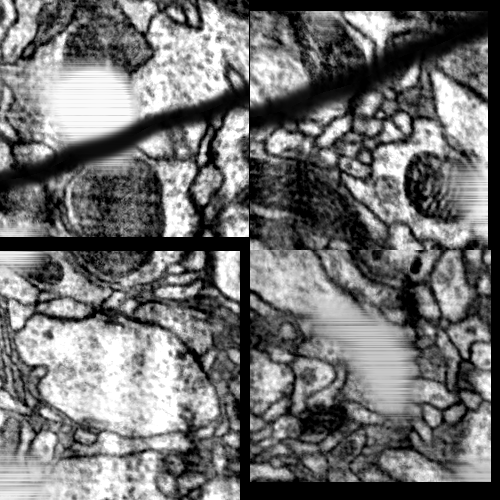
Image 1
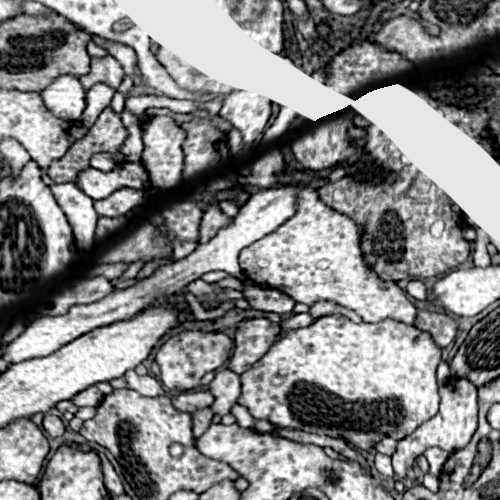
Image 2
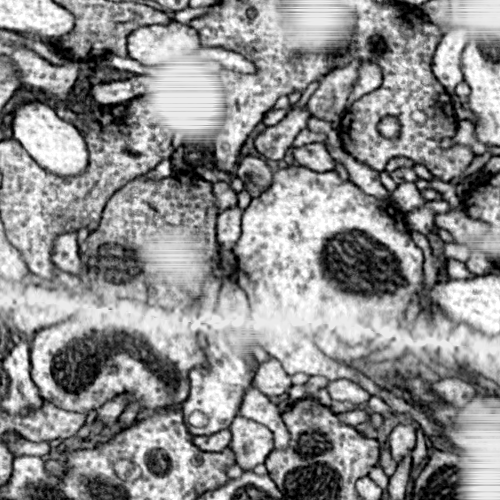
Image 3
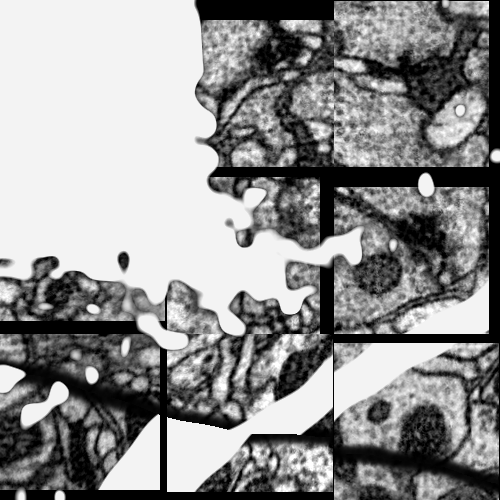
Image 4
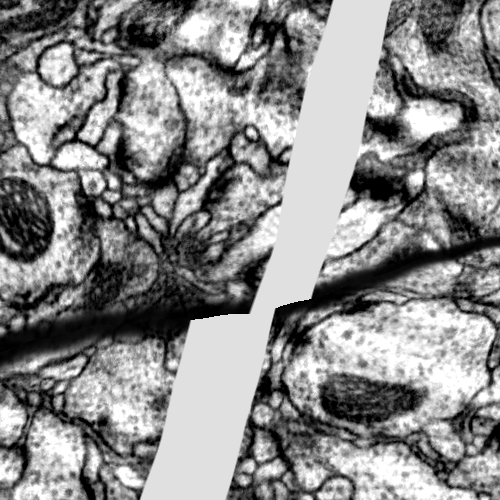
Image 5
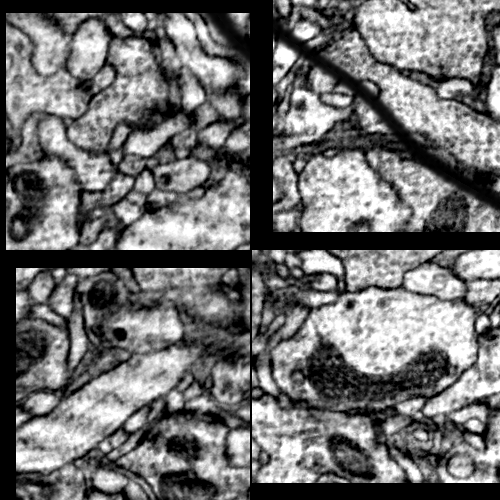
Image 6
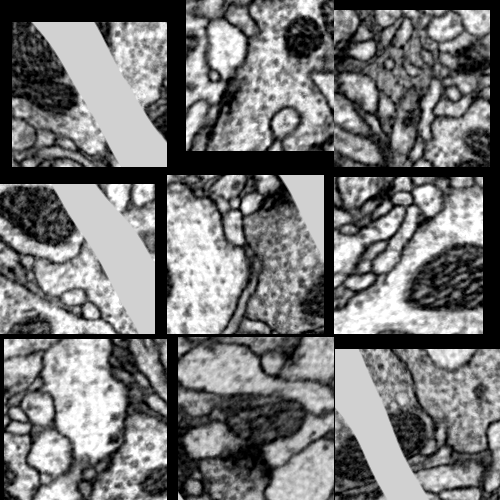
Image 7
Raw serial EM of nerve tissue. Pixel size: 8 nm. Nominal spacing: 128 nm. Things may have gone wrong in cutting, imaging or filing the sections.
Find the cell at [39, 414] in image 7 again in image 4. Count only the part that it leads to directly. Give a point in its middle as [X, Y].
[194, 371]

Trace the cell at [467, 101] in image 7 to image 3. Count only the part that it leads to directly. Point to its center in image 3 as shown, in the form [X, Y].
[353, 418]

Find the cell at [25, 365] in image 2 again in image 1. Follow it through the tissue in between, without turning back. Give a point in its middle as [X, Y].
[261, 254]

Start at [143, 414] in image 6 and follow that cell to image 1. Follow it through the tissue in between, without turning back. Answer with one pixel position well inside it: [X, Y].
[420, 391]

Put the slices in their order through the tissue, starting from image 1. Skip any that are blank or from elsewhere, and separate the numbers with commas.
1, 5, 2, 6, 4, 3, 7

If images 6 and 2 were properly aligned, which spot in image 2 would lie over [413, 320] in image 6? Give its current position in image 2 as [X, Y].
[379, 352]

